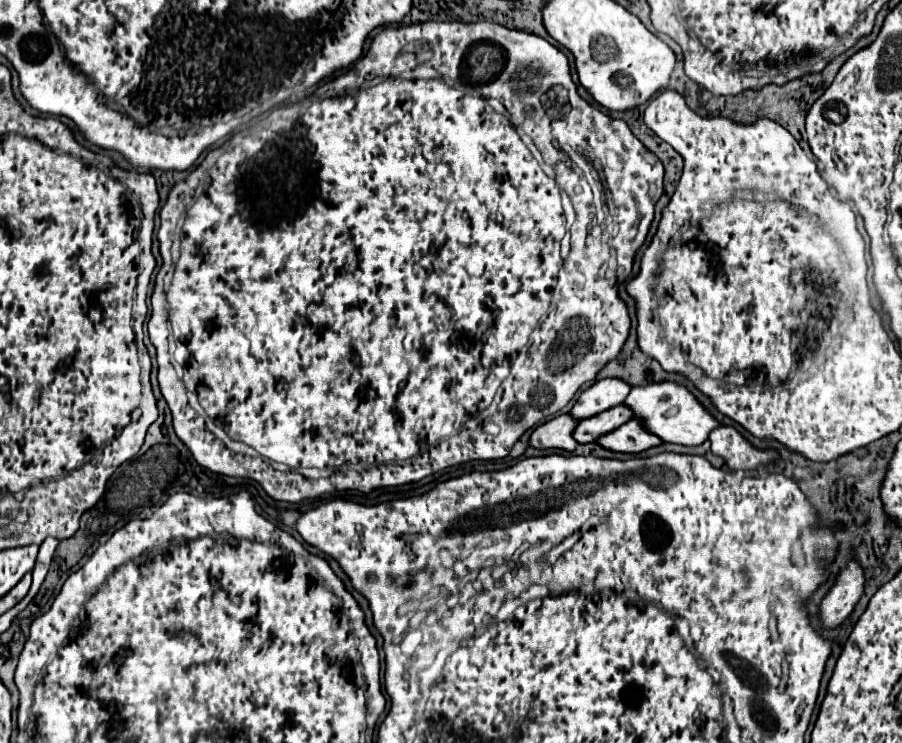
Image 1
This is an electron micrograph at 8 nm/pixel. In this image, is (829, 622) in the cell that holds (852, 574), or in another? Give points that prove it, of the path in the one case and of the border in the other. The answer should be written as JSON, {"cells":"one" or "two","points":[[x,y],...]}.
{"cells":"one","points":[[827,613]]}

